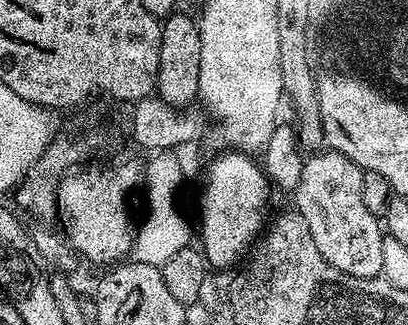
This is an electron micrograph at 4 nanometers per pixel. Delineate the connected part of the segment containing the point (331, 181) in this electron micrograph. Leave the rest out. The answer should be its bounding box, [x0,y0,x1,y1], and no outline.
[295,152,383,277]

